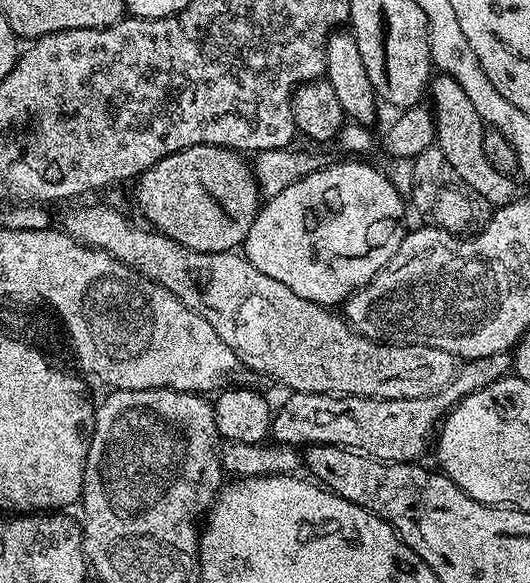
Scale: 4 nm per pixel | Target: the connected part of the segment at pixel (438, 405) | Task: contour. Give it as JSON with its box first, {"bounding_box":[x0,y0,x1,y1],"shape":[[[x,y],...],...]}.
{"bounding_box":[270,352,513,462],"shape":[[[502,352],[501,354],[489,354],[485,358],[477,358],[476,360],[468,360],[460,367],[455,374],[455,379],[452,380],[448,388],[441,389],[437,394],[426,396],[425,398],[409,398],[408,400],[374,400],[373,398],[365,398],[364,396],[326,396],[325,394],[317,394],[316,392],[291,392],[288,395],[288,400],[283,405],[278,405],[277,411],[271,417],[270,439],[274,443],[289,444],[292,446],[306,446],[309,444],[336,444],[339,448],[349,448],[357,452],[364,453],[369,456],[374,456],[377,460],[384,462],[415,462],[420,459],[419,455],[427,448],[427,443],[432,443],[433,437],[436,435],[437,429],[440,427],[441,421],[446,417],[447,413],[455,407],[459,401],[463,400],[469,394],[473,394],[477,390],[481,390],[485,386],[489,386],[493,382],[503,379],[508,375],[513,368],[513,356],[511,352]]]}

